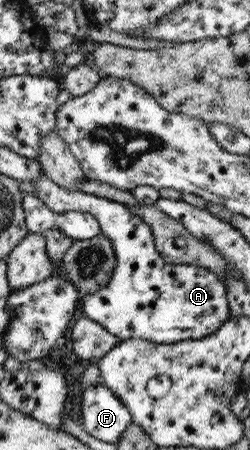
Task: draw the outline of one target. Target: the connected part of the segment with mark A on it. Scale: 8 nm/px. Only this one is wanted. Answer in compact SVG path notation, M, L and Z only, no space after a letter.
M44 174L32 183L36 189L34 195L44 201L48 208L58 213L66 210L90 212L90 215L93 215L99 222L101 234L112 242L116 265L110 283L96 293L80 296L82 314L92 321L97 321L112 335L120 340L138 338L154 343L173 344L209 336L232 317L224 281L207 267L191 266L184 263L176 265L164 261L161 253L155 248L155 239L150 227L140 219L139 215L133 214L125 205L80 190L64 189Z

